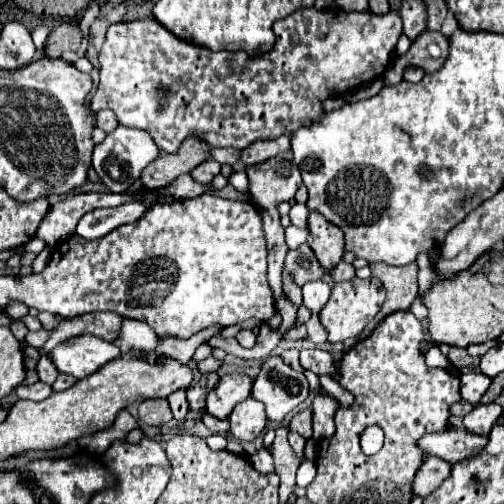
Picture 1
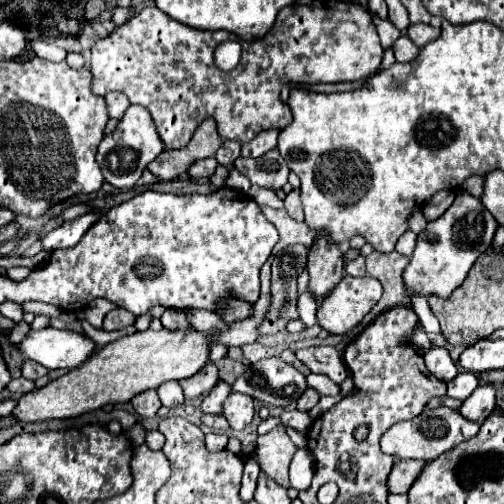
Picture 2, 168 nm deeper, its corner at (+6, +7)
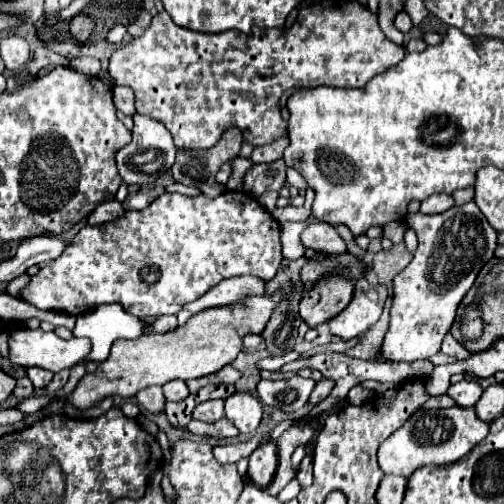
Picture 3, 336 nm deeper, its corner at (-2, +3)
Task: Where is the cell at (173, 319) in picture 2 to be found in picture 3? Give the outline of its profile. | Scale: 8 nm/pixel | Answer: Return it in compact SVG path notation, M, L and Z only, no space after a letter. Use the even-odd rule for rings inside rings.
M172 314L172 316L160 316L156 322L154 322L154 330L156 332L168 332L168 330L172 330L172 328L176 328L178 326L178 320L176 320L176 316Z

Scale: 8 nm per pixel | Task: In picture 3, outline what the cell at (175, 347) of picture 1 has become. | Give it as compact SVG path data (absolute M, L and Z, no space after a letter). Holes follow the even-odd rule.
M274 160L270 164L252 164L244 178L244 192L258 198L266 190L280 192L286 184L286 162Z

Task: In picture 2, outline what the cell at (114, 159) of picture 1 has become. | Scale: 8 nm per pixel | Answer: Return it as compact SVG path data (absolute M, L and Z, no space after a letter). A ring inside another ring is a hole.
M130 106L128 112L124 114L124 118L118 124L118 134L120 140L116 140L114 134L108 134L100 146L98 146L98 156L96 162L106 178L106 182L110 182L114 188L132 188L138 178L142 176L144 168L158 156L164 152L164 142L160 140L160 136L156 134L156 124L152 122L150 112L144 106Z

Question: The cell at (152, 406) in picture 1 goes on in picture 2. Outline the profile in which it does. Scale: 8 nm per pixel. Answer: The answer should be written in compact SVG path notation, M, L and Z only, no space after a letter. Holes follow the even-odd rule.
M144 390L144 392L136 394L130 402L132 402L134 410L136 410L142 418L152 418L152 416L156 416L158 408L162 406L160 400L158 400L156 390Z

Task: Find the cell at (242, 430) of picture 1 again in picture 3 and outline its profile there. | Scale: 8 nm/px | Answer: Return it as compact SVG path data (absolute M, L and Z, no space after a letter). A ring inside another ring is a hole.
M234 392L226 398L226 418L242 432L252 434L262 420L262 404L248 392Z

